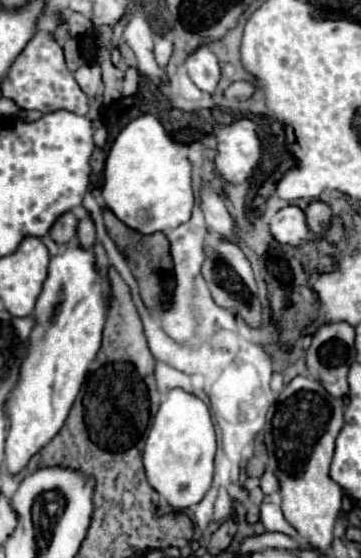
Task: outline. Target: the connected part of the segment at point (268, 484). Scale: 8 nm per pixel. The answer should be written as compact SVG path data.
M267 471L267 473L261 477L259 485L261 485L261 489L263 489L265 495L271 495L271 493L277 493L277 491L279 491L279 481L277 481L277 477L275 477L271 471Z

